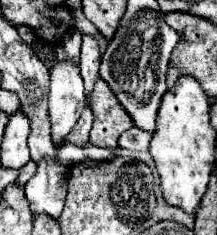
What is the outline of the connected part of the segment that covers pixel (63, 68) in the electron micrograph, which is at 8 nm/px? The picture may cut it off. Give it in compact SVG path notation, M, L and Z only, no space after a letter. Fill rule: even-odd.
M73 60L57 62L51 68L51 88L49 88L49 120L51 138L61 144L69 130L79 120L85 108L83 78L79 76L79 64Z

